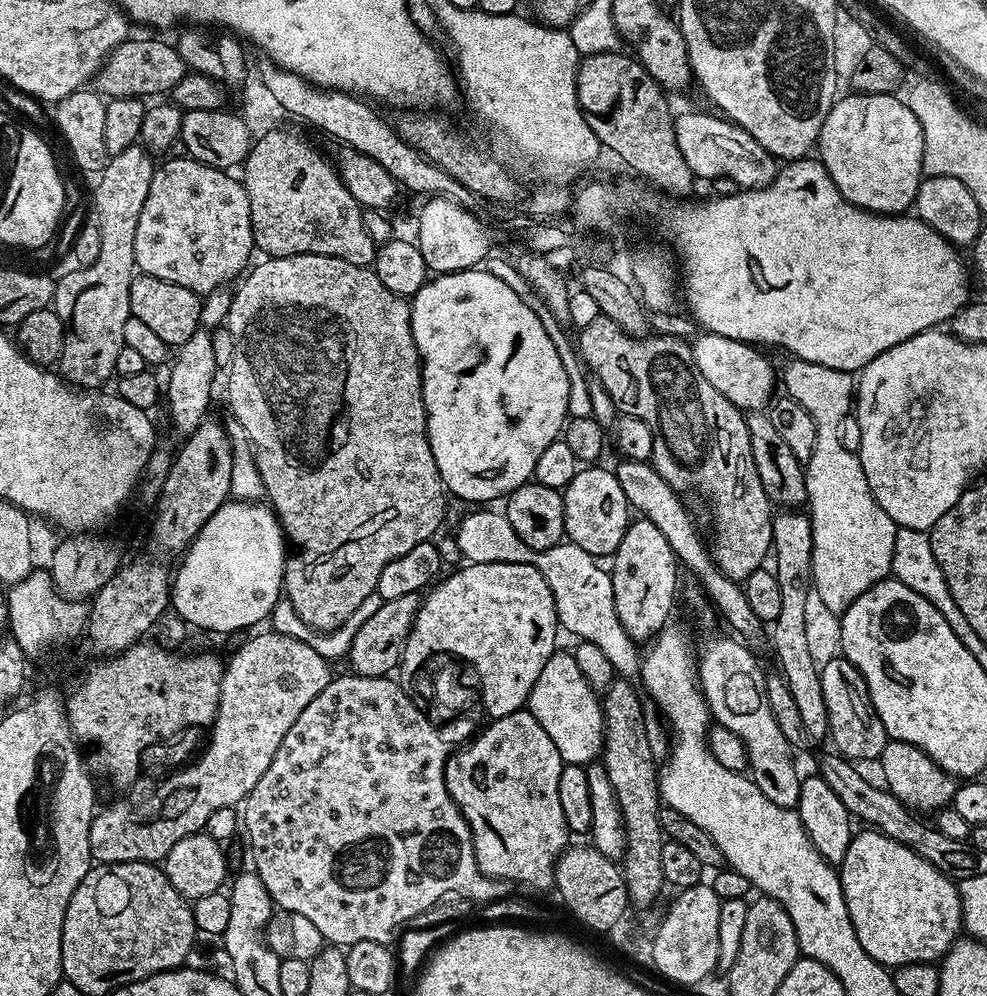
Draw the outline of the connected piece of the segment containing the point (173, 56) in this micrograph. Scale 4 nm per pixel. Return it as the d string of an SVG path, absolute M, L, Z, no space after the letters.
M129 38L112 49L94 75L94 88L104 98L124 98L135 96L149 98L159 92L171 93L172 87L182 82L186 65L178 54L175 43L164 40L135 40Z

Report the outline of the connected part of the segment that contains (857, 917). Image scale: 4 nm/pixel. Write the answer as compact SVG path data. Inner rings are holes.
M879 830L864 831L857 831L853 835L846 856L838 865L846 910L850 914L854 934L858 934L858 942L862 942L862 950L885 966L939 961L952 949L962 932L957 881L940 872L910 846L895 841L886 833Z

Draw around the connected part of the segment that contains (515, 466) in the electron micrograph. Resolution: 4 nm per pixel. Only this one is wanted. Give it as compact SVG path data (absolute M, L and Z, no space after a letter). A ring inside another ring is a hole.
M469 270L447 272L444 275L433 275L425 280L422 287L411 297L412 333L414 342L420 351L420 363L424 373L424 409L428 415L428 441L434 454L434 462L444 479L445 489L464 500L496 500L507 497L515 488L533 479L538 458L546 451L550 442L561 439L564 425L569 419L568 403L570 402L570 378L566 378L566 369L562 367L562 358L558 358L558 350L554 350L554 342L550 342L550 334L546 334L546 326L526 306L523 296L519 296L502 278L494 278L486 270Z

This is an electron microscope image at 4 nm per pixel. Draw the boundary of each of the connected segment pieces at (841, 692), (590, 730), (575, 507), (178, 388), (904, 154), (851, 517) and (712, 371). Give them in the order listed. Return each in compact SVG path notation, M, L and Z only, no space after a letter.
M838 655L826 662L819 669L822 694L829 714L829 737L837 753L851 762L860 760L879 761L882 750L886 750L890 737L886 734L886 726L878 718L868 700L868 687L862 674L844 655Z
M557 650L542 666L534 690L530 690L527 711L538 718L538 726L550 734L550 742L558 746L558 754L565 764L587 766L601 755L604 747L604 710L597 689L582 678L578 662L571 651Z
M584 466L574 474L574 478L562 490L564 497L564 534L566 540L582 549L595 558L611 557L622 542L630 523L630 505L622 486L618 486L615 471L609 468L596 468L600 466Z
M227 287L216 288L207 293L200 306L200 323L203 326L197 328L196 333L186 343L175 349L174 359L171 361L172 369L168 372L168 382L166 378L166 400L168 398L172 403L172 416L176 419L176 428L181 432L181 437L191 436L209 415L208 407L212 404L212 383L218 375L214 360L214 342L212 332L209 330L219 329L227 321L231 305L232 292Z
M896 94L847 95L837 99L830 114L826 114L826 122L822 122L818 141L819 163L829 171L835 191L854 206L882 216L907 213L915 205L918 186L925 175L922 126L918 126L914 110L910 110L908 103L901 97L899 100Z
M795 358L782 368L782 388L793 400L806 406L810 418L814 418L814 426L818 430L818 442L814 446L814 454L806 465L804 481L808 491L807 507L812 508L810 519L813 530L813 574L814 588L822 596L830 610L842 614L861 596L867 588L872 588L879 580L889 575L895 534L898 525L878 506L870 486L866 482L866 474L860 465L860 457L840 441L840 427L844 419L849 419L854 408L854 376L842 370L830 370L830 366L818 366L818 362L806 362Z
M701 331L696 341L691 341L694 366L702 370L702 378L718 390L741 410L760 410L773 399L772 391L778 388L778 372L772 369L772 364L763 356L759 347L743 344L741 340L731 340L722 334Z

